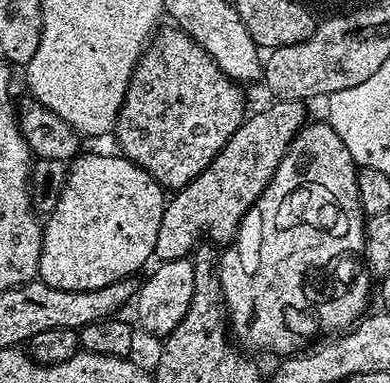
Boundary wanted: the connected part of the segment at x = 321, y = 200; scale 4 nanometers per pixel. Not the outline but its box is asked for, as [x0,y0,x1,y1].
[218,122,374,354]

